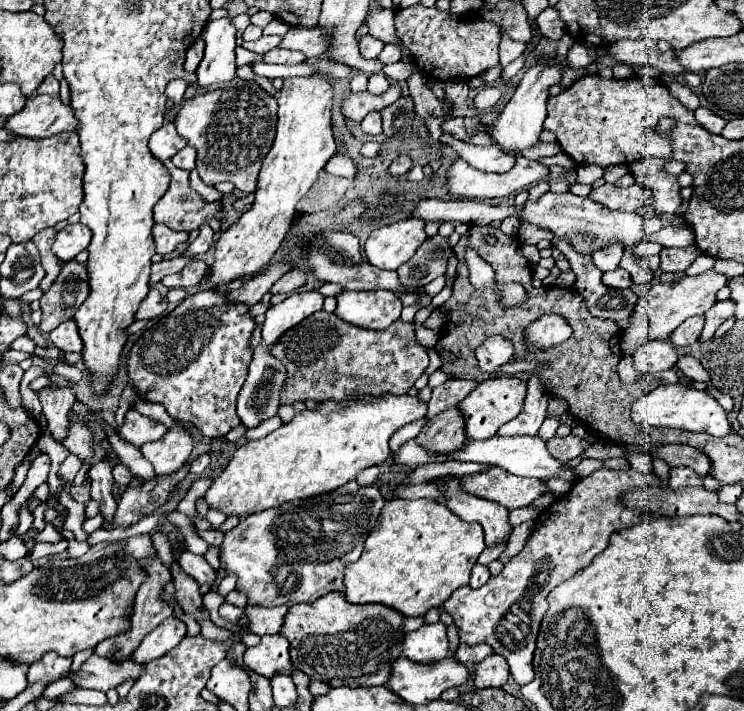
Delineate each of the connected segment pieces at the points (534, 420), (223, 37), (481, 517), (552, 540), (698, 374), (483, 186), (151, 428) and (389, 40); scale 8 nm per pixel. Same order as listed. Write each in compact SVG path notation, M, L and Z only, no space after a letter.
M530 376L528 380L528 396L524 402L522 412L510 420L508 424L504 424L498 434L502 436L510 436L510 434L538 434L538 428L542 426L544 418L548 412L548 392L542 386L542 378L540 376Z
M230 16L212 20L204 28L206 52L196 68L198 86L208 88L214 84L224 84L236 76L236 28Z
M446 480L440 488L446 494L446 506L454 514L458 514L460 518L472 518L482 524L486 546L500 546L508 540L512 526L508 522L510 512L506 508L462 492L458 480Z
M600 468L586 478L578 478L568 494L538 516L538 526L528 538L528 544L498 576L492 576L478 590L462 586L444 602L444 610L460 628L460 642L484 642L492 646L496 654L506 658L516 684L528 684L534 678L532 654L540 622L548 610L548 592L578 570L590 566L594 556L608 548L614 530L630 528L642 520L644 510L638 512L622 506L622 492L640 486L658 486L658 482L650 474L642 474L634 468Z
M692 355L679 358L676 365L685 376L697 382L708 383L710 381L710 375L706 369Z
M518 156L516 158L516 164L504 172L504 174L484 174L476 168L472 168L470 164L466 164L464 160L456 160L452 166L450 166L450 172L448 172L448 188L454 196L460 196L460 198L470 198L470 200L484 200L484 198L500 198L500 196L508 196L520 188L526 188L530 184L536 184L540 180L544 180L548 176L548 168L544 164L538 164L534 160L526 160L524 156Z
M130 408L126 412L124 424L118 430L118 434L120 434L122 440L126 440L126 442L130 442L130 444L134 444L138 448L142 444L146 444L146 442L160 440L164 436L164 432L166 432L166 428L160 422L156 422L156 420L152 420L148 416L142 416L134 408Z
M370 8L364 20L370 28L370 34L386 44L396 44L402 48L400 40L394 34L394 10L384 10L384 8Z

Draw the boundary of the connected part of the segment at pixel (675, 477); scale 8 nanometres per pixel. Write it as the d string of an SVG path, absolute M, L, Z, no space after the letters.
M670 468L670 478L668 478L670 488L686 488L686 486L702 486L702 478L692 470L692 468Z

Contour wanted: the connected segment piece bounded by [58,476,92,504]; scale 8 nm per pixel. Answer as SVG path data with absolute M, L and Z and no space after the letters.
M58 476L61 485L62 485L62 492L68 488L69 493L72 494L72 498L76 500L76 502L80 502L80 504L86 504L86 502L90 502L92 498L90 498L90 480L86 480L82 486L72 486L71 484L67 484L67 482L60 476Z

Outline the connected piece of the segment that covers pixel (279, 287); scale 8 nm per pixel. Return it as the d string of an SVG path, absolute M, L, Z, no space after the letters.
M292 270L292 272L288 272L286 276L282 276L274 286L272 286L272 294L280 294L280 292L284 292L284 294L292 294L292 292L296 292L300 286L304 286L306 284L306 270Z

